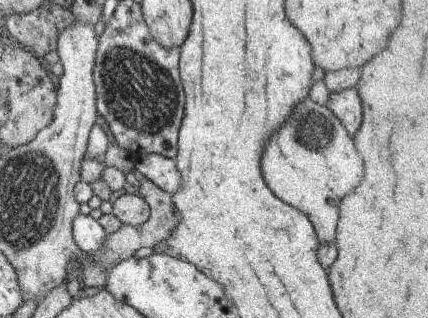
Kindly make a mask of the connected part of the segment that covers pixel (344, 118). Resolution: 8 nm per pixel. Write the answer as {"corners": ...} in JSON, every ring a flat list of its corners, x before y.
{"corners":[[349,88,349,90,328,94,328,98,329,101,326,102,326,107,332,110,339,122,353,138,359,124,361,124,361,114,363,114,361,98,359,98,357,90]]}

